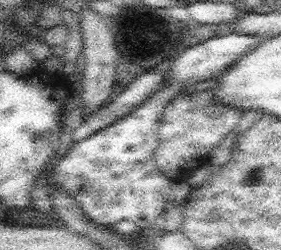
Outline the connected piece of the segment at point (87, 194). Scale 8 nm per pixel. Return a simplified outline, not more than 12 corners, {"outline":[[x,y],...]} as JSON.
{"outline":[[254,35],[210,37],[166,83],[52,165],[94,225],[146,233],[172,203],[158,171],[164,107],[254,51]]}

